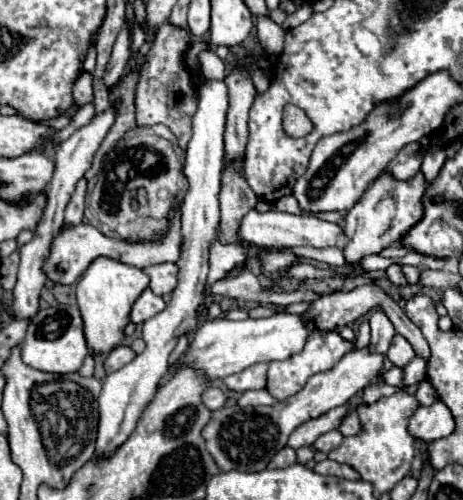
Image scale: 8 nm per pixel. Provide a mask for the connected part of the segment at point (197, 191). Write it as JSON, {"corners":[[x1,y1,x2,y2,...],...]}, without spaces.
{"corners":[[204,80,198,88,200,100,198,110,192,118,192,140,186,148,186,166,184,174,190,182,190,190,182,202,182,258,178,258,178,286,172,292,168,306,144,322,142,338,146,348,138,354,130,364,120,368,114,374,108,374,102,382,102,392,98,396,100,406,100,424,98,424,98,438,96,438,96,452,94,456,110,458,122,442,134,432,142,410,146,410,146,402,154,398,162,378,168,372,168,356,174,350,180,336,190,334,198,328,198,308,204,302,204,286,206,286,206,246,214,242,218,234,218,220,220,220,220,202,218,190,222,166,224,166,224,122,226,122,226,108,228,108,228,90,222,80]]}

